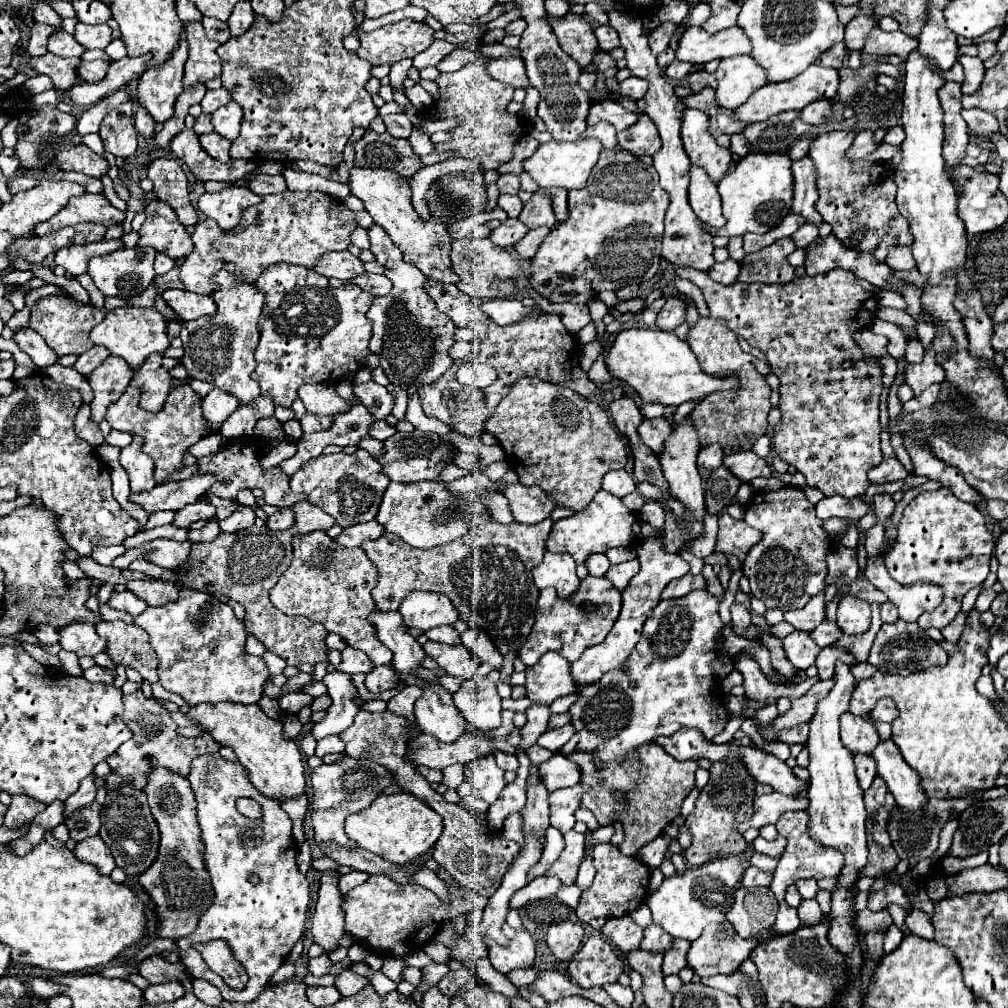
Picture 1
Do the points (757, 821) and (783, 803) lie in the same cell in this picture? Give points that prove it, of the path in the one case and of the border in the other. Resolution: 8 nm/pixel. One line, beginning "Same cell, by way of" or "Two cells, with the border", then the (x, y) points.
Same cell, by way of (769, 809)

